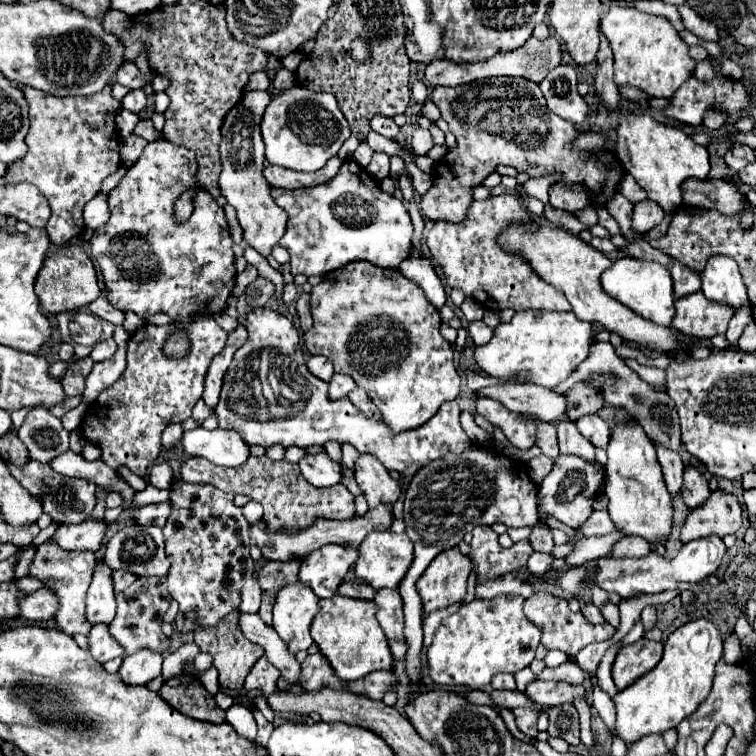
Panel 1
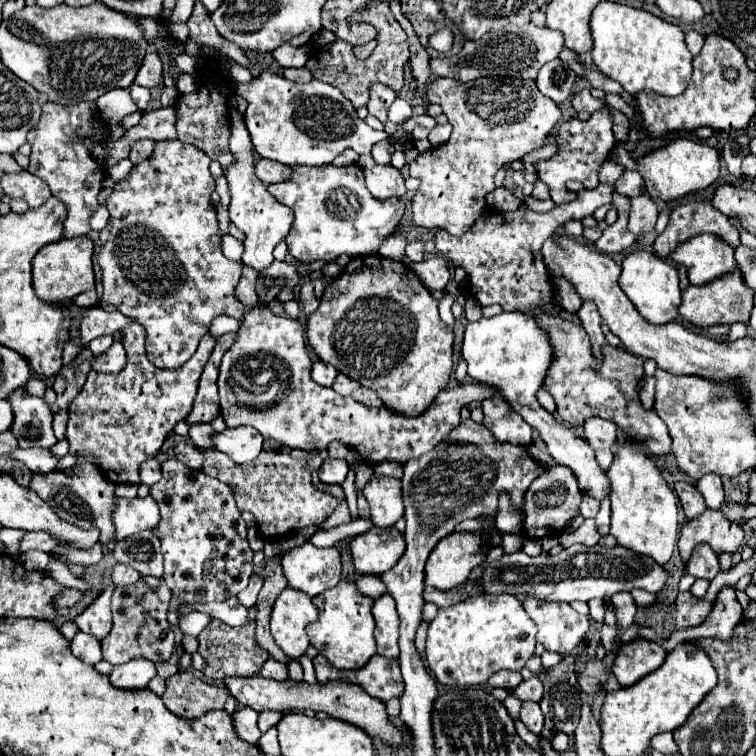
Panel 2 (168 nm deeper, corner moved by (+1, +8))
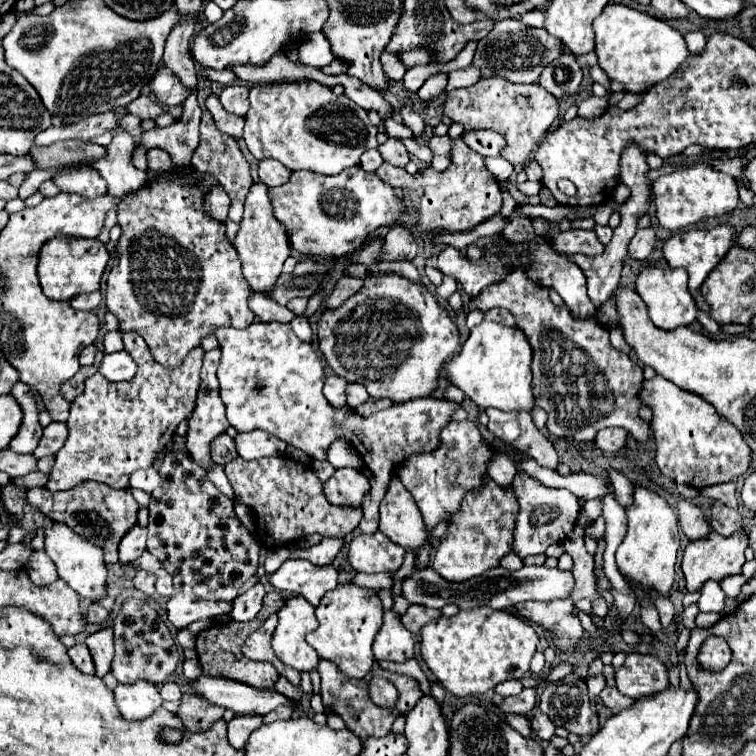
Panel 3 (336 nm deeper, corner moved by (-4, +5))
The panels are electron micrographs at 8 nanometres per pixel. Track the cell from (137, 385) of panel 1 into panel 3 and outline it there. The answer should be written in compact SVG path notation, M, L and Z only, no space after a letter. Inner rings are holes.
M124 333L122 339L124 339L126 351L138 365L138 373L130 381L124 381L124 383L110 383L104 377L100 377L100 373L92 375L86 381L84 393L78 395L70 407L70 417L66 421L68 439L64 447L56 453L54 467L48 473L46 489L50 491L66 491L86 481L104 483L112 489L126 489L130 473L136 469L148 469L154 463L156 455L172 439L178 423L188 419L196 405L196 393L200 385L200 365L202 365L202 355L204 355L200 347L192 349L180 367L168 369L154 361L146 341L138 337L136 333Z

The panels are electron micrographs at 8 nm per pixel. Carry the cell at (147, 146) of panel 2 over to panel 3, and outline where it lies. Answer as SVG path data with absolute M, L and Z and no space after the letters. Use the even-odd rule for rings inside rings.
M150 149L148 151L148 165L152 171L164 171L164 173L174 169L170 155L164 153L162 149Z

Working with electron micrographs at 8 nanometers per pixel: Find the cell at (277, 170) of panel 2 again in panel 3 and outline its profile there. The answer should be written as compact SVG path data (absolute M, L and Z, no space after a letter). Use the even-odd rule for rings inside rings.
M262 159L258 167L258 175L266 187L284 185L290 179L290 171L276 159Z

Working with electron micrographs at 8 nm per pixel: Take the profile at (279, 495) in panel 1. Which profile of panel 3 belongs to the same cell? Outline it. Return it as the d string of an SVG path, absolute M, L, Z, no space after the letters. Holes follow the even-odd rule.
M238 457L224 467L224 473L234 487L236 501L254 511L258 539L266 549L284 547L286 543L314 533L320 533L322 537L344 539L358 527L358 521L362 519L360 509L340 509L330 505L322 493L322 481L314 475L314 471L288 457L268 457L260 461L244 461Z

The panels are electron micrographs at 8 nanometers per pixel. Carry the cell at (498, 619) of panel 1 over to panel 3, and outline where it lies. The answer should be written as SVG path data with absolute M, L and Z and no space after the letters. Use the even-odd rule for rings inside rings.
M488 607L458 611L454 617L440 617L420 629L420 655L438 683L456 697L478 695L508 679L520 679L536 653L536 629L506 613Z

